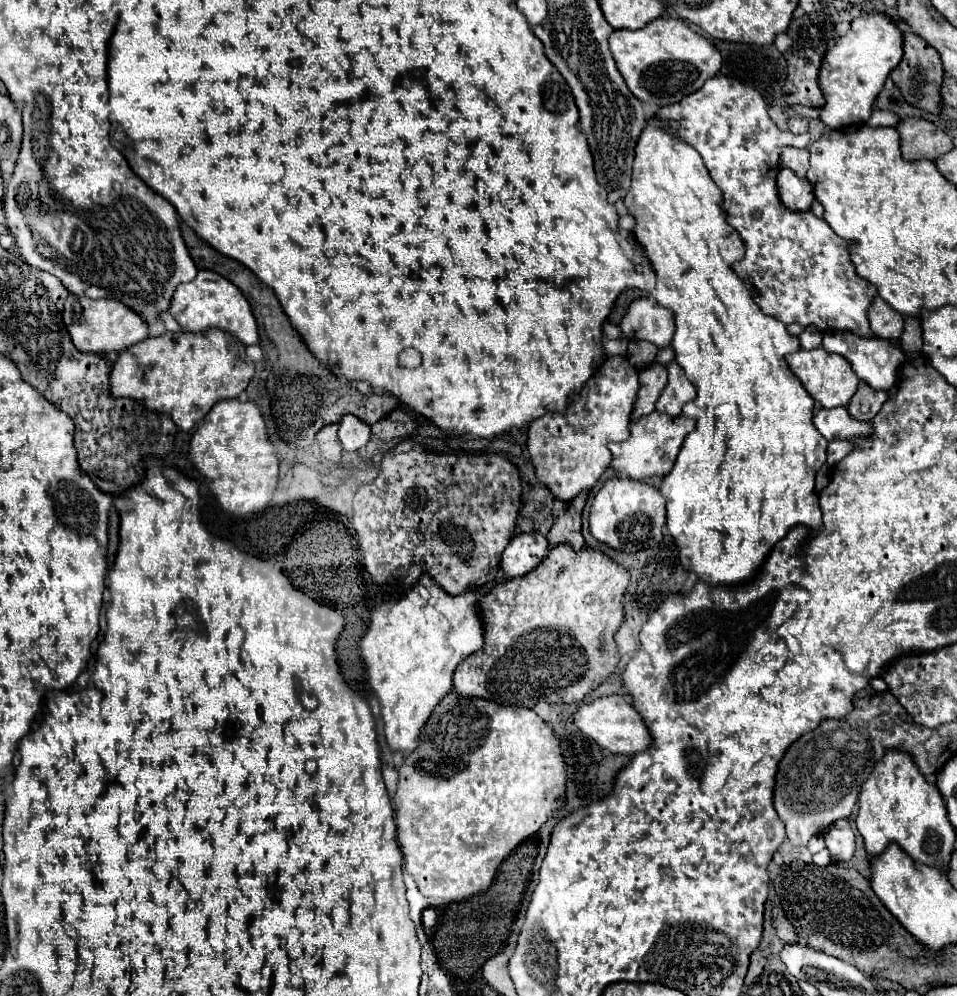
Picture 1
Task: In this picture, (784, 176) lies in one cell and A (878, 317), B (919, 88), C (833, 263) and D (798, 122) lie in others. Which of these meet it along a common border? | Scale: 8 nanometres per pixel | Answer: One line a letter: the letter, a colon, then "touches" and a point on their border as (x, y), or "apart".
A: apart
B: apart
C: touches (781, 200)
D: apart

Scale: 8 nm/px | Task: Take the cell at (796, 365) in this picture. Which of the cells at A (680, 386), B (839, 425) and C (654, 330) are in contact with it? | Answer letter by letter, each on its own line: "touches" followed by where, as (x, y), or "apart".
A: apart
B: touches (834, 407)
C: apart

